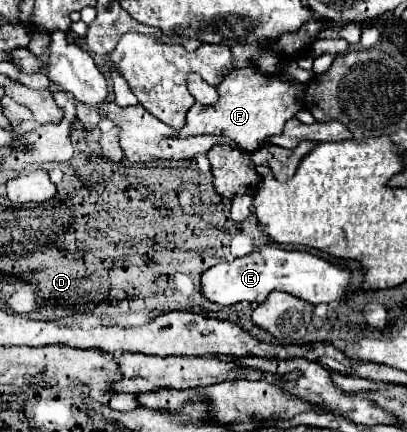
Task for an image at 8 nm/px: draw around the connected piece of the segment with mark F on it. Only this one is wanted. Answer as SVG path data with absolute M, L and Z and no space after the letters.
M258 68L232 70L218 86L220 100L214 106L200 106L198 102L188 110L186 126L180 136L190 134L222 134L244 150L254 152L264 138L278 136L284 130L286 120L294 118L304 102L304 84L294 84L282 76L266 76Z

